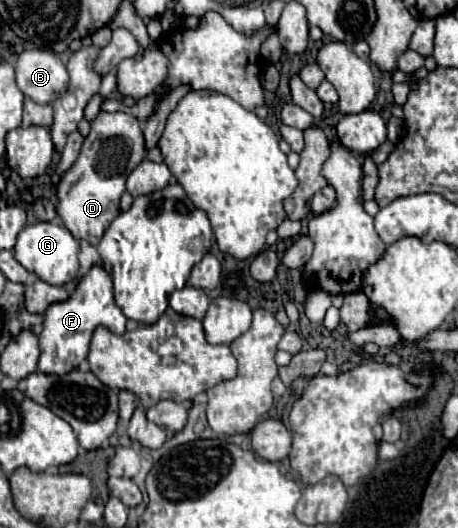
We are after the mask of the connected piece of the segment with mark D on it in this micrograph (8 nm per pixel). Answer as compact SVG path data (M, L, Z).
M124 111L116 113L98 113L98 117L90 123L90 135L86 137L78 161L64 173L58 183L58 205L56 211L64 221L66 229L76 237L92 243L94 247L100 243L104 231L112 223L112 219L120 213L118 201L126 191L126 177L140 165L144 159L144 135L140 129L140 121Z

